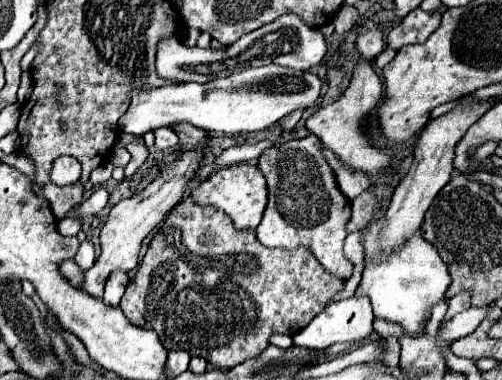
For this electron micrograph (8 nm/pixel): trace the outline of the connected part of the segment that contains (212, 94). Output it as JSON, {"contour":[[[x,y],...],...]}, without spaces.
{"contour":[[[276,64],[244,68],[230,76],[210,80],[206,84],[192,82],[134,92],[130,108],[118,120],[118,128],[122,132],[142,136],[148,130],[170,126],[174,122],[190,122],[198,128],[220,134],[258,132],[276,124],[282,116],[296,108],[312,106],[320,94],[320,86],[320,78],[310,72],[294,72]]]}

